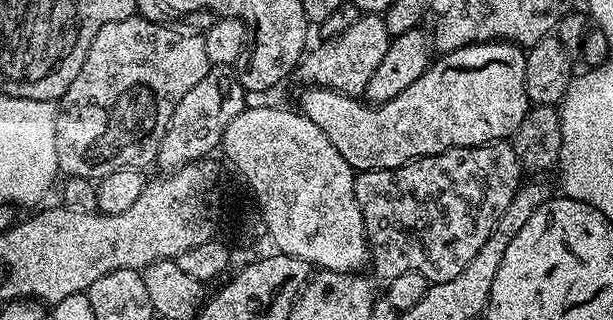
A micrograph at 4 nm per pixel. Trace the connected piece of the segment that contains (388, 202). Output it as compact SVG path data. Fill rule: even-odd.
M494 141L491 147L448 149L434 157L406 161L394 169L366 169L358 172L353 182L355 199L365 224L365 237L369 240L371 269L373 265L385 283L404 273L418 273L430 283L436 283L455 279L455 275L475 259L475 251L487 243L495 223L521 188L523 170L517 152L505 147L502 141Z

